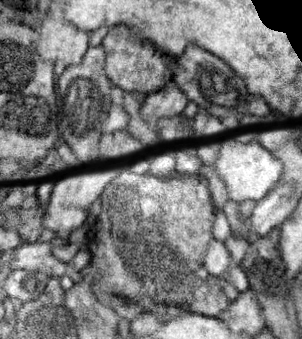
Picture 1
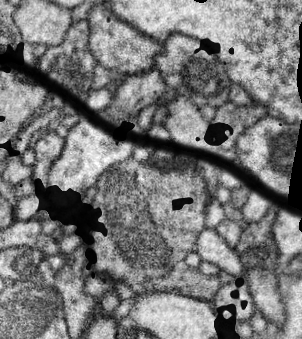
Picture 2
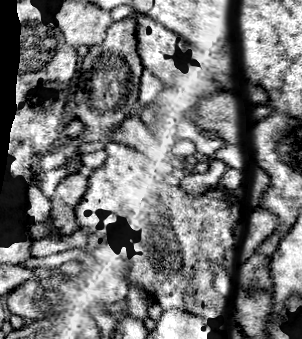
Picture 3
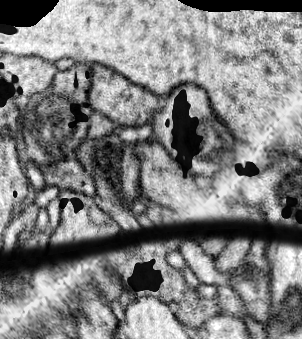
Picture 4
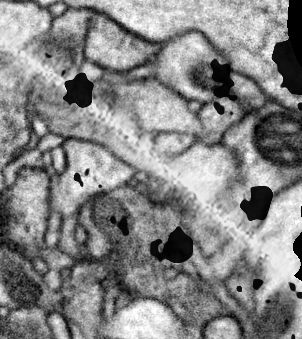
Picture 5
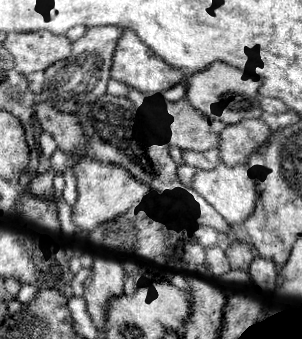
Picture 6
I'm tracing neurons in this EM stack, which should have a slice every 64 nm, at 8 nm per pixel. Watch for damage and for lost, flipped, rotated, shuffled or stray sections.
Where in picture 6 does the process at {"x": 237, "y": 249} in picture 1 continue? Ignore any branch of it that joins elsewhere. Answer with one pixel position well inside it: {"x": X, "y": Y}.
{"x": 218, "y": 262}

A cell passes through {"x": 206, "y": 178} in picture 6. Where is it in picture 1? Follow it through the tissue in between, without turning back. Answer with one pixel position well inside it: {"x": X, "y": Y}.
{"x": 249, "y": 171}

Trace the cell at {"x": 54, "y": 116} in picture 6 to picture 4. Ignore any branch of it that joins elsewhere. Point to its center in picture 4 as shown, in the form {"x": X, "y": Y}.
{"x": 74, "y": 175}

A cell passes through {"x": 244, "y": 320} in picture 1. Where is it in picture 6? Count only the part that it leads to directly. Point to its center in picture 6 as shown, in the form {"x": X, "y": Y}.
{"x": 244, "y": 308}

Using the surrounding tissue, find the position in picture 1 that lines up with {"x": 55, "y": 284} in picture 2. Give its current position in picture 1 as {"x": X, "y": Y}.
{"x": 65, "y": 303}

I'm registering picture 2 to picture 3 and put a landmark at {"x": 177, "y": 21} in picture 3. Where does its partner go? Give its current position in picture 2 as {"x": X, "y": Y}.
{"x": 126, "y": 13}

